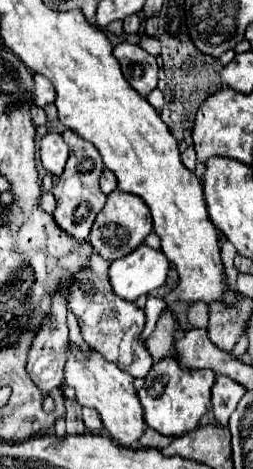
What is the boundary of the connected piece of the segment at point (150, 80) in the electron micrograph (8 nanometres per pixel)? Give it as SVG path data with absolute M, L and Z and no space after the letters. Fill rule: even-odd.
M121 42L113 50L121 64L125 80L141 94L147 96L157 86L157 60L137 44Z

